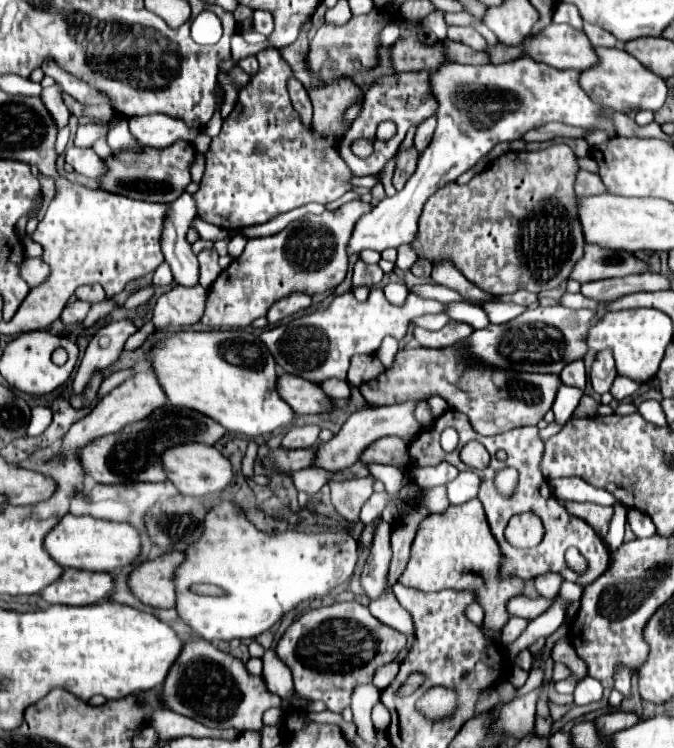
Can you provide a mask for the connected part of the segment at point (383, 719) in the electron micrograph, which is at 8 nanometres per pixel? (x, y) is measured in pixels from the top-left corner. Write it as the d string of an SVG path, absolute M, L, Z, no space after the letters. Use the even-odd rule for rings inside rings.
M376 704L372 710L372 722L376 728L388 728L390 724L390 712L384 704Z

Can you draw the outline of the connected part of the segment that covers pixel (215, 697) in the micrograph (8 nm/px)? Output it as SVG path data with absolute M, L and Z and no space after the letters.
M206 640L186 642L178 662L174 662L170 674L166 676L162 696L166 710L184 714L206 726L218 722L226 728L238 728L240 732L262 732L262 714L272 706L282 706L282 700L266 690L260 676L250 676L238 658L220 652Z

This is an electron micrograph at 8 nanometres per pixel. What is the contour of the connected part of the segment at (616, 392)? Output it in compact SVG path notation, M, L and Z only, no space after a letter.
M618 376L618 378L614 380L614 384L612 384L610 392L612 392L614 400L624 400L624 398L632 396L638 388L640 388L640 384L638 384L638 382L634 382L634 380L626 378L626 376Z

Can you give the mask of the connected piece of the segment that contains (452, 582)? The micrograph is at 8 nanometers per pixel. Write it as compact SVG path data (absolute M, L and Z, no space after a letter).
M470 500L460 506L448 506L448 510L442 514L430 514L420 522L420 532L422 534L416 530L410 562L398 582L420 592L472 588L476 590L478 602L486 612L484 624L492 630L500 630L508 620L506 602L522 592L524 582L518 582L518 578L510 578L510 582L496 578L498 562L502 556L498 554L498 544L490 534L482 502Z

